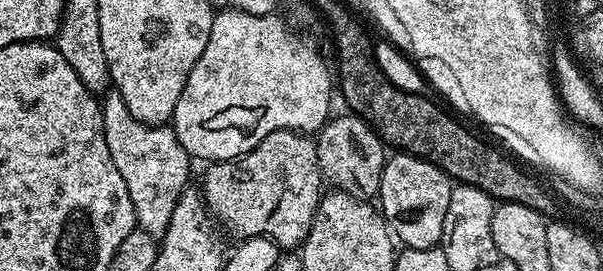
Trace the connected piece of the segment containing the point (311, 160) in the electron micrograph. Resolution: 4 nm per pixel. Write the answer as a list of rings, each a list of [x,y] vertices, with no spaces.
[[[274,130],[265,136],[265,140],[261,140],[261,144],[257,144],[255,150],[229,162],[212,162],[206,168],[201,193],[207,213],[212,216],[220,214],[227,221],[228,228],[236,234],[236,239],[265,236],[280,248],[286,248],[298,247],[306,238],[321,197],[321,175],[314,137],[294,130]]]

